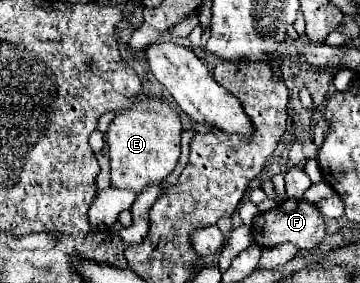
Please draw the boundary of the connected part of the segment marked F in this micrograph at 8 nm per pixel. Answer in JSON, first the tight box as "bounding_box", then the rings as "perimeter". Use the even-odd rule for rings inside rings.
{"bounding_box":[252,199,324,249],"perimeter":[[[286,199],[272,211],[258,213],[252,221],[252,237],[260,247],[276,247],[280,243],[294,243],[298,249],[314,249],[324,239],[324,217],[322,213],[304,199]]]}

